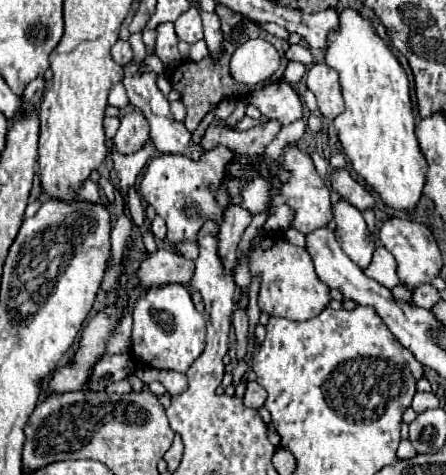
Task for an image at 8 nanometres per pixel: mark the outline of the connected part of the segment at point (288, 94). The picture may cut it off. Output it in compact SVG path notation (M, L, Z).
M280 81L270 83L258 91L254 91L248 101L260 109L260 113L272 121L276 119L284 127L298 121L302 117L302 103L298 93L294 93L294 87Z

